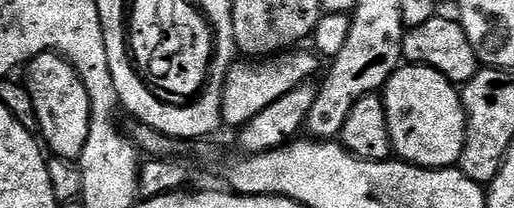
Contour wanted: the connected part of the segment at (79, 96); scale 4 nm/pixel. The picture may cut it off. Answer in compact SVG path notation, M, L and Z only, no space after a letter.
M57 52L37 54L27 61L25 71L25 83L37 110L38 131L43 132L42 143L48 149L51 147L54 155L75 160L81 151L79 120L87 122L91 118L91 99L89 90L85 90L85 82L81 82L75 67Z

